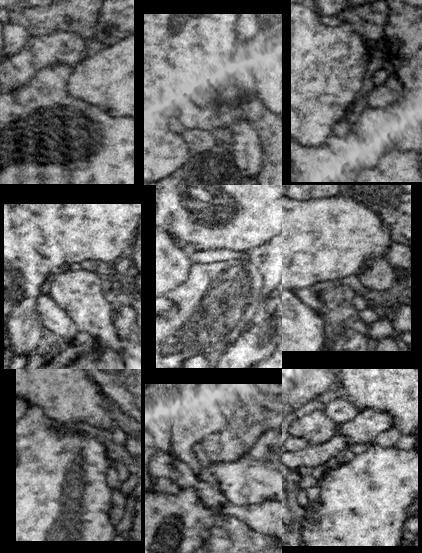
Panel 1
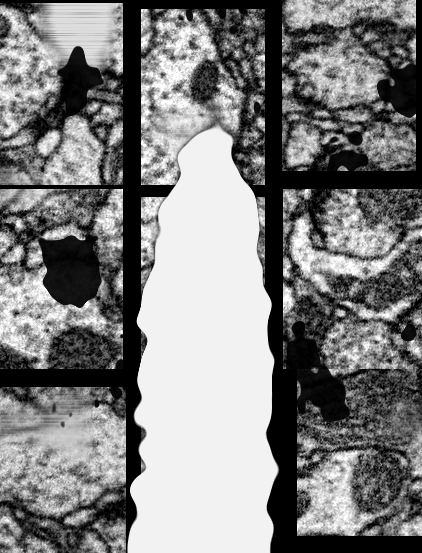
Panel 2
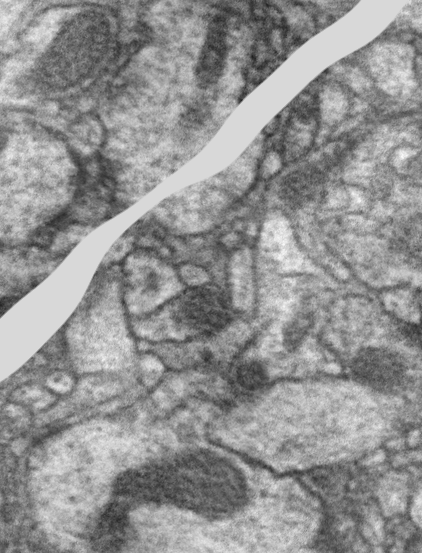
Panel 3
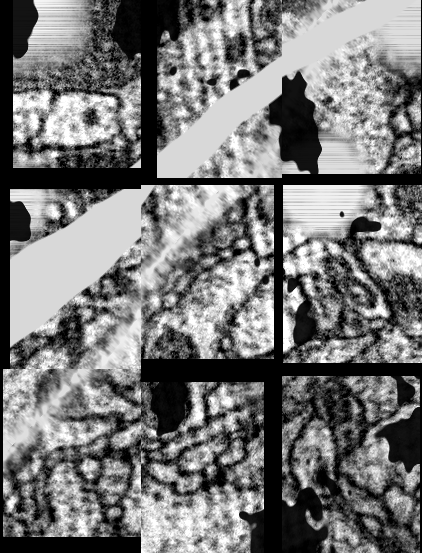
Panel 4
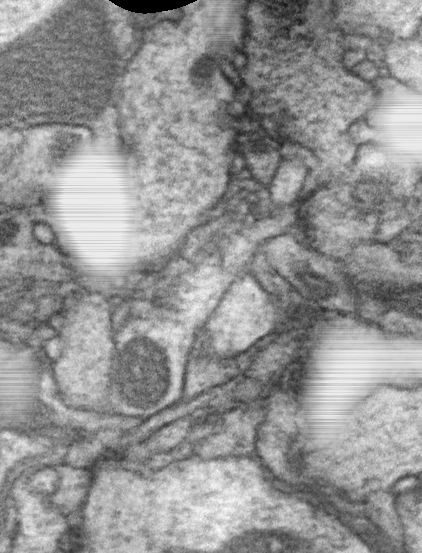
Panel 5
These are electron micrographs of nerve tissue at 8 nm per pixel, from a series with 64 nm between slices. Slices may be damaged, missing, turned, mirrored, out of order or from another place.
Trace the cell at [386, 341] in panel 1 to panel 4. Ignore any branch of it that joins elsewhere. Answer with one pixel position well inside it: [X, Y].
[401, 507]

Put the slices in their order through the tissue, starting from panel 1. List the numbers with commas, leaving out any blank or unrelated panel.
1, 3, 2, 5, 4

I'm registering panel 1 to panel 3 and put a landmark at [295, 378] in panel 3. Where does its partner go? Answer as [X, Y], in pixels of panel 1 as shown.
[290, 197]

